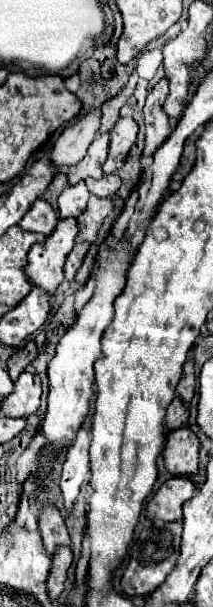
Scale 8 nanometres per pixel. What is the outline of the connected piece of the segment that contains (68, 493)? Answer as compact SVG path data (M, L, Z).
M86 418L84 430L80 430L80 434L76 436L74 446L66 452L66 462L64 462L64 472L60 478L60 488L62 488L62 498L64 498L64 510L66 516L72 512L74 500L80 492L82 482L86 480L88 472L90 472L90 456L88 456L88 448L90 448L90 422L92 418Z

